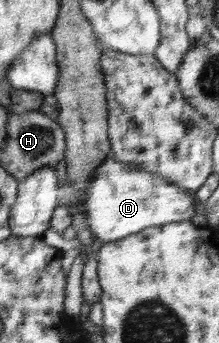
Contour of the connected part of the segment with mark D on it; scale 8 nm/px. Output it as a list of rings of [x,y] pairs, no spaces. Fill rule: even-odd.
[[[111,155],[97,167],[87,187],[85,212],[92,236],[102,243],[111,243],[149,227],[191,221],[196,215],[195,192],[179,188],[153,173],[143,171]]]

